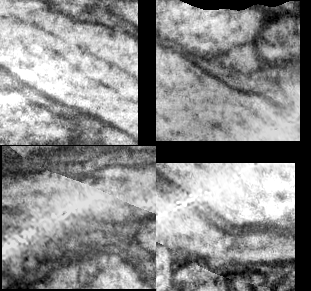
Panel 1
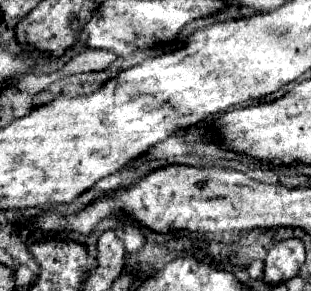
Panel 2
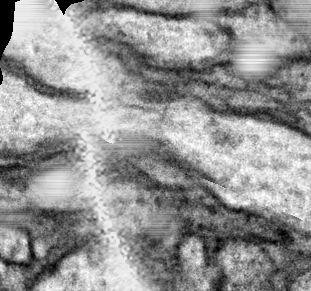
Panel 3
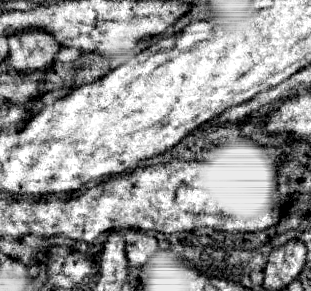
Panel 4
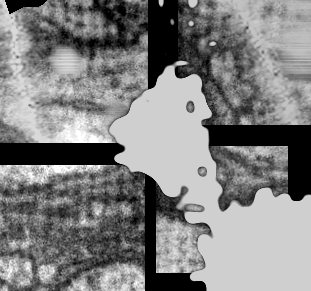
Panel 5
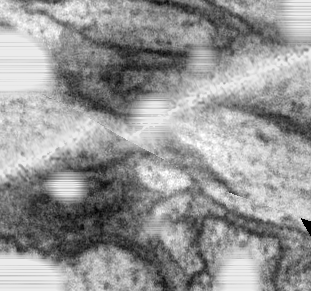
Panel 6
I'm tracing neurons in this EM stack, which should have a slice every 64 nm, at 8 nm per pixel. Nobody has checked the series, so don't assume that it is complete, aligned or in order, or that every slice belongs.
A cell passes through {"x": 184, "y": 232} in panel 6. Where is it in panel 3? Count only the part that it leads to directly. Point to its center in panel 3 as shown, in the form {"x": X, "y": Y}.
{"x": 205, "y": 278}

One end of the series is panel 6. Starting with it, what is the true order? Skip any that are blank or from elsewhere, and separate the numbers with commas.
6, 5, 3, 2, 1, 4

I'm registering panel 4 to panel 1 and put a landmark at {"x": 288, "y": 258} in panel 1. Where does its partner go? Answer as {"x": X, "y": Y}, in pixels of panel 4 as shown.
{"x": 12, "y": 229}

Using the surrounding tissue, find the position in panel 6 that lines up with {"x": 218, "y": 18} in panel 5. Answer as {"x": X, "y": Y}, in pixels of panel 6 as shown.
{"x": 166, "y": 191}

